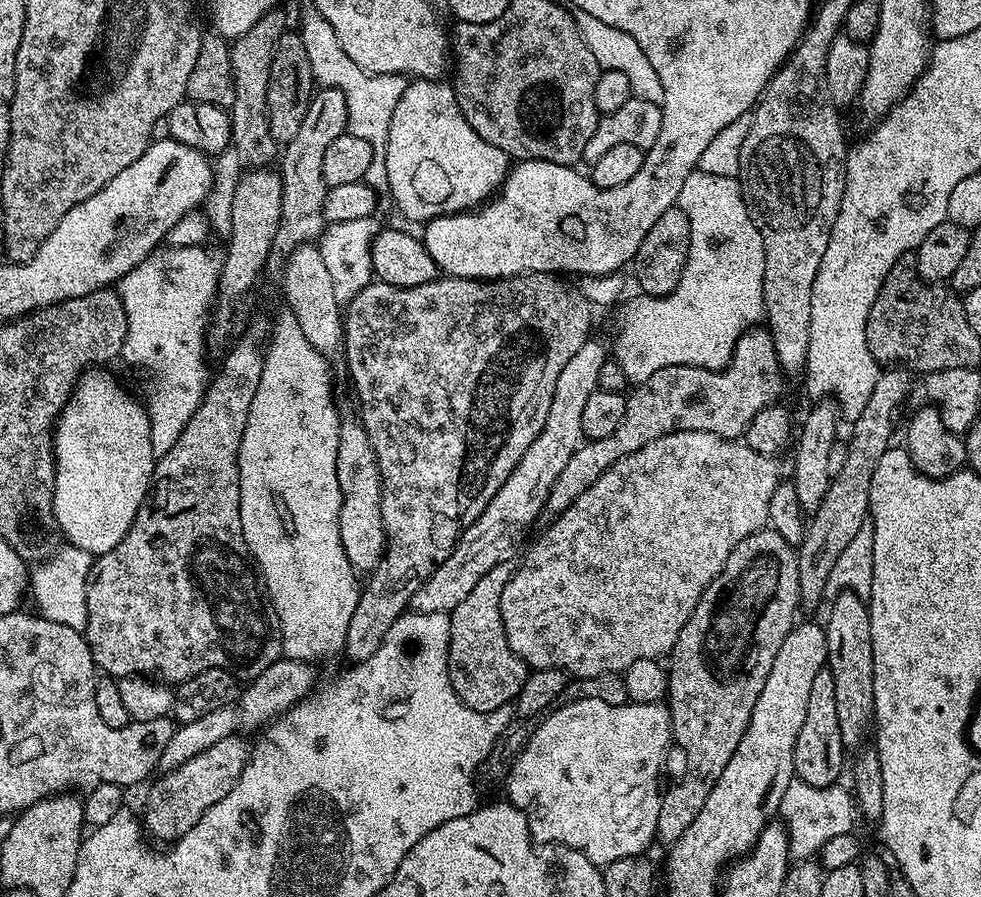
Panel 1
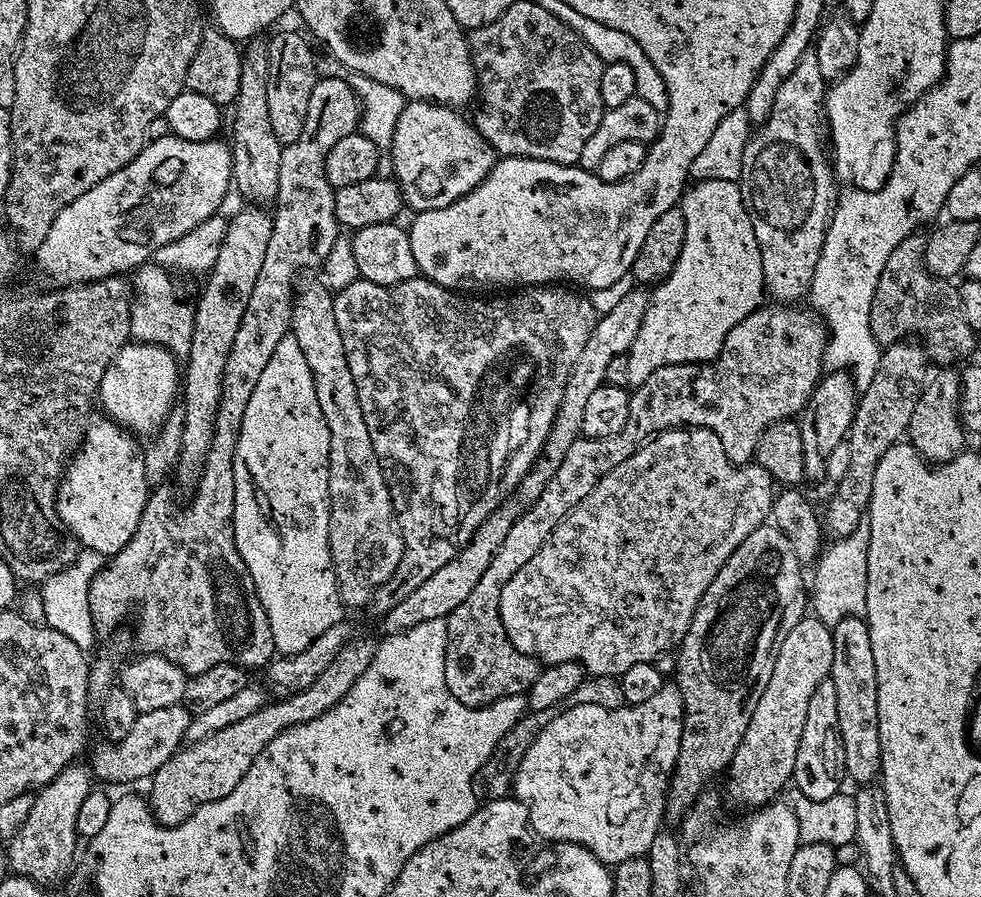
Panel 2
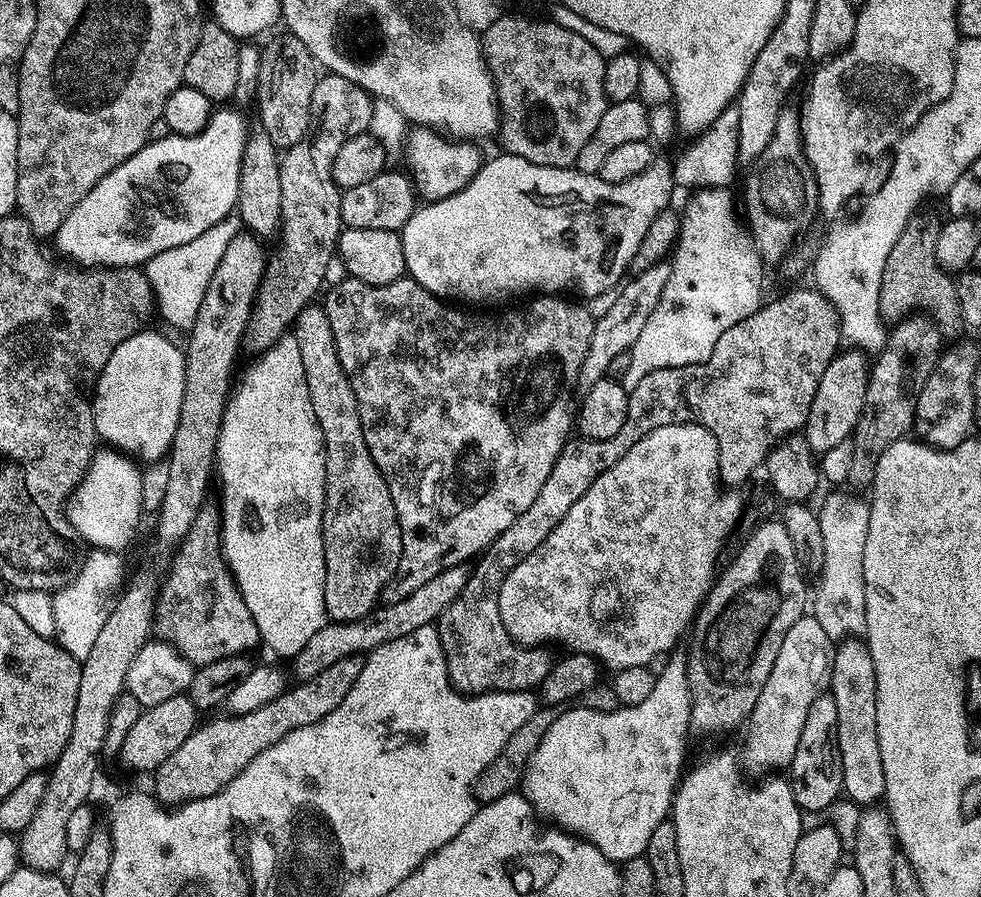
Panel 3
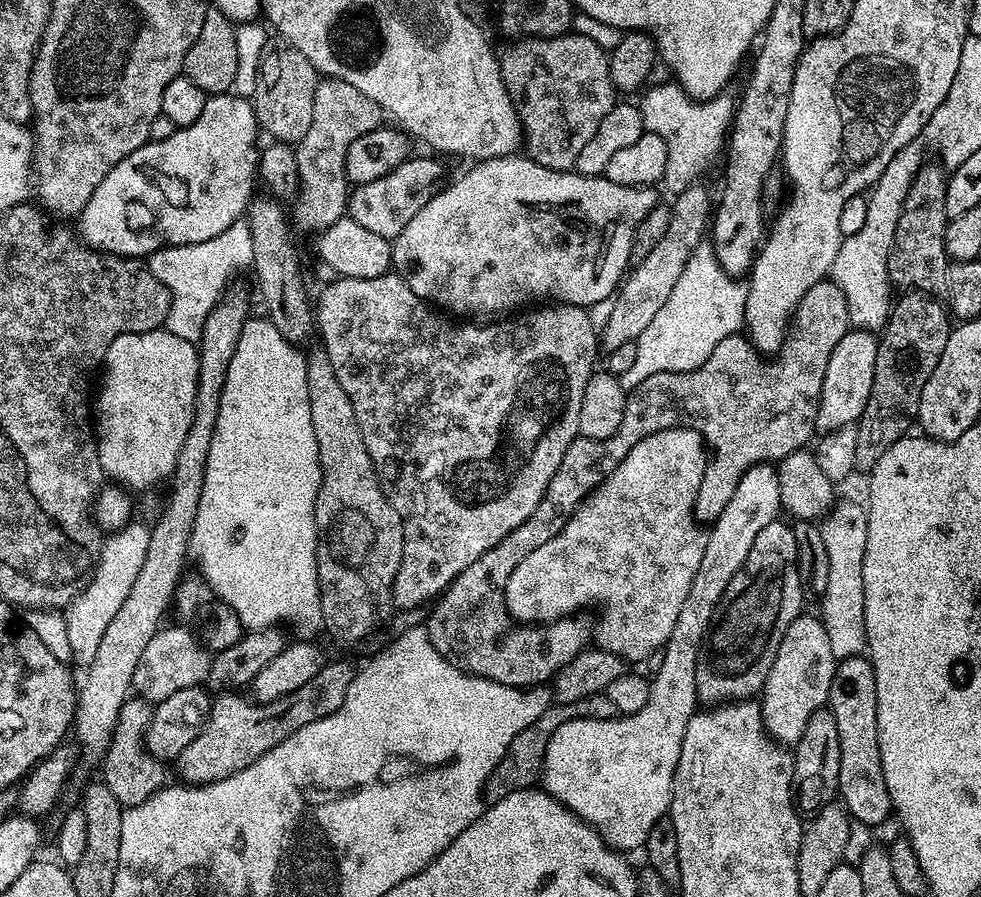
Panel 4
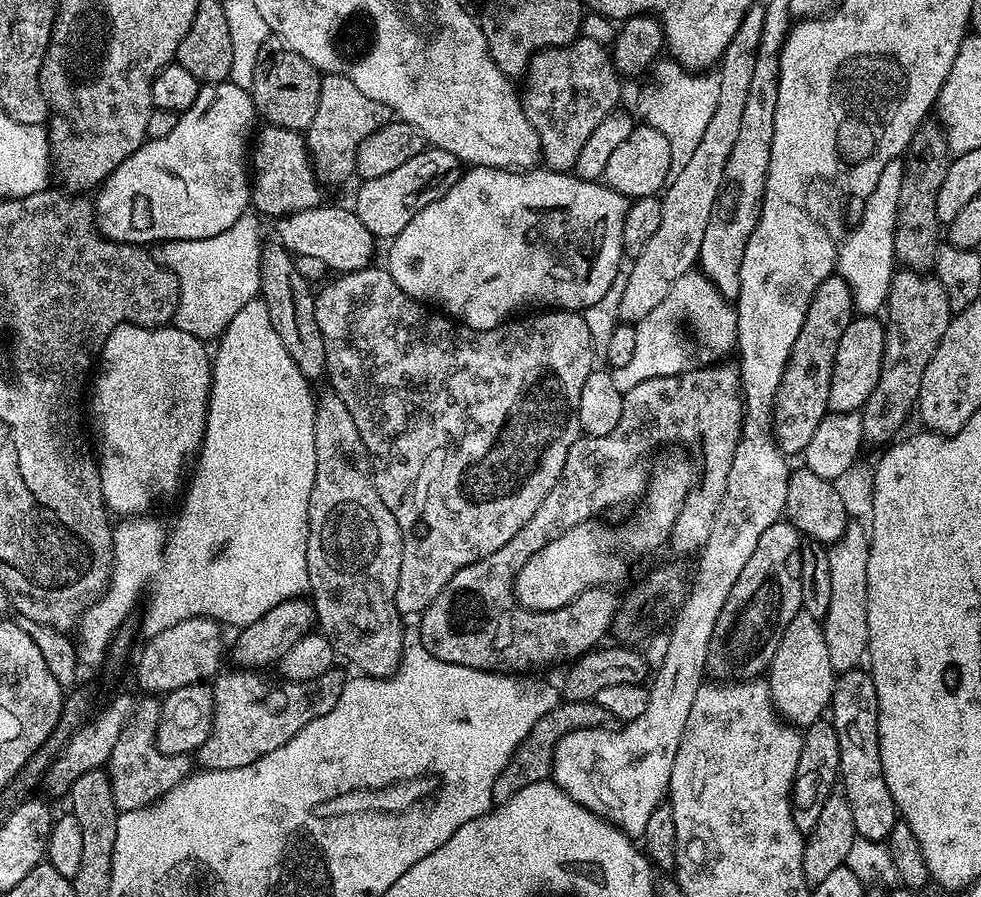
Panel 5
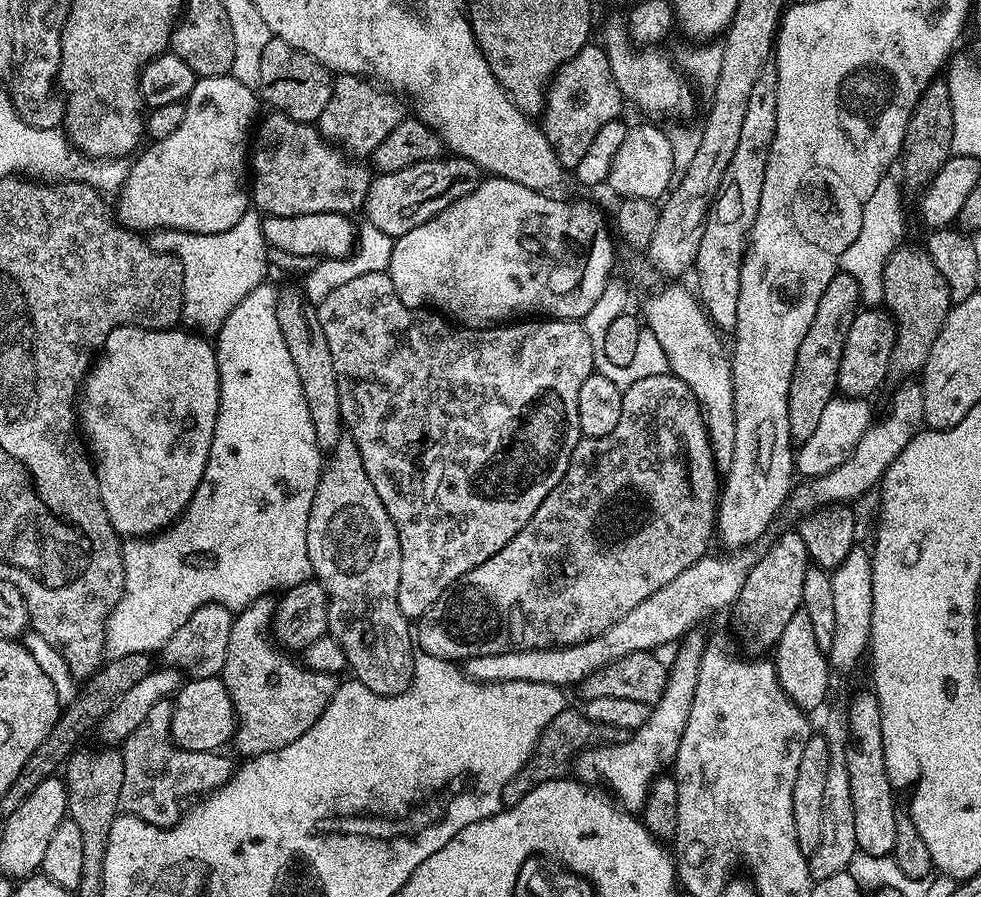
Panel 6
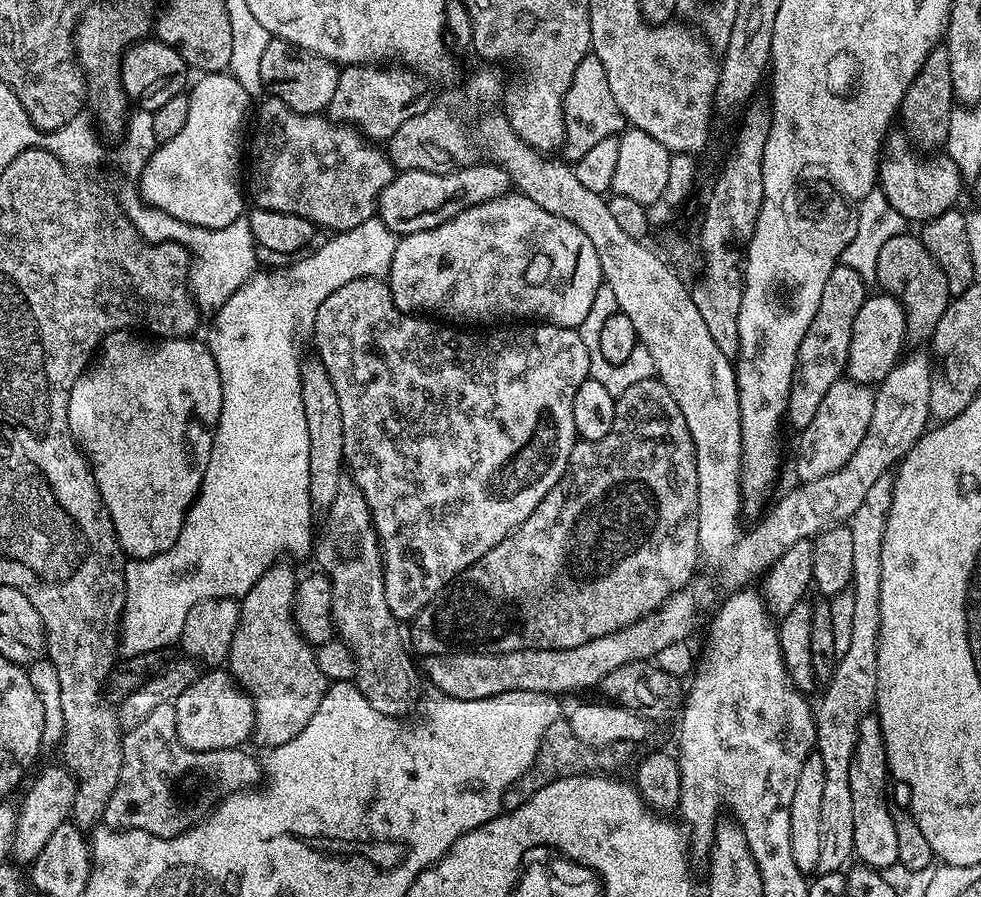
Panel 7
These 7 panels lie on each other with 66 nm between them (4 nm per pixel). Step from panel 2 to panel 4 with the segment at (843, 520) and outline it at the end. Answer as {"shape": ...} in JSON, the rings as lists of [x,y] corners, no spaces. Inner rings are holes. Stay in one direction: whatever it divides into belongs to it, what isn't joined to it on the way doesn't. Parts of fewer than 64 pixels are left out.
{"shape":[[[915,290],[901,296],[904,297],[897,304],[895,301],[891,305],[888,323],[879,333],[880,345],[878,346],[878,358],[874,362],[874,386],[870,386],[870,402],[866,402],[866,410],[862,410],[859,420],[854,425],[858,434],[854,462],[856,468],[864,471],[864,474],[871,473],[878,458],[882,458],[882,454],[886,454],[886,450],[890,450],[890,446],[894,446],[894,442],[909,435],[911,428],[908,427],[911,424],[913,427],[914,421],[917,419],[916,411],[922,398],[922,386],[926,386],[938,358],[942,358],[942,350],[946,350],[946,338],[953,329],[953,325],[948,324],[950,313],[941,301],[940,304],[936,301],[939,299]]]}

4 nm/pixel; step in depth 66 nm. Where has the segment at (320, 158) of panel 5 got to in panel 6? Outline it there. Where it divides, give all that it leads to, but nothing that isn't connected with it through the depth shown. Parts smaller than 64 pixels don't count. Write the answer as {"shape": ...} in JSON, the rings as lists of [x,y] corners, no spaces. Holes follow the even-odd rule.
{"shape":[[[337,75],[332,81],[330,102],[326,102],[326,110],[322,110],[318,121],[320,135],[353,157],[371,157],[378,142],[382,142],[382,138],[386,138],[386,134],[390,134],[390,130],[394,130],[394,126],[405,119],[405,105],[400,105],[395,99],[399,100],[391,91],[377,86],[371,79]]]}

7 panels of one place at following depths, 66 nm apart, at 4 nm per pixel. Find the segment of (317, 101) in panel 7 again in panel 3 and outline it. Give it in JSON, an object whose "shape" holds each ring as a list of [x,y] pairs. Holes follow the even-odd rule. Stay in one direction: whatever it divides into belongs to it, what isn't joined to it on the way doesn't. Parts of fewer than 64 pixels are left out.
{"shape":[[[291,34],[276,36],[268,45],[259,49],[261,68],[257,78],[254,107],[260,111],[259,127],[268,135],[277,149],[287,150],[295,146],[306,134],[310,122],[310,98],[314,98],[314,86],[318,79],[316,59]]]}

